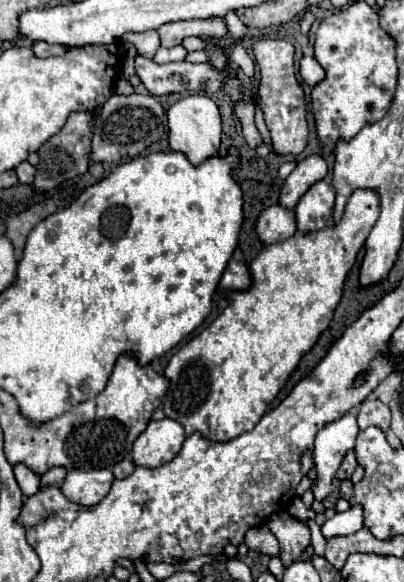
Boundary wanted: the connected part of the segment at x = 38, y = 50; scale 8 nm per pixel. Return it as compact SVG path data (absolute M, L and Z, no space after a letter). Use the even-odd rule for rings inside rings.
M37 41L33 45L33 53L37 57L55 57L55 55L63 55L67 51L67 47L63 45L51 45L51 43L45 43L45 41Z

